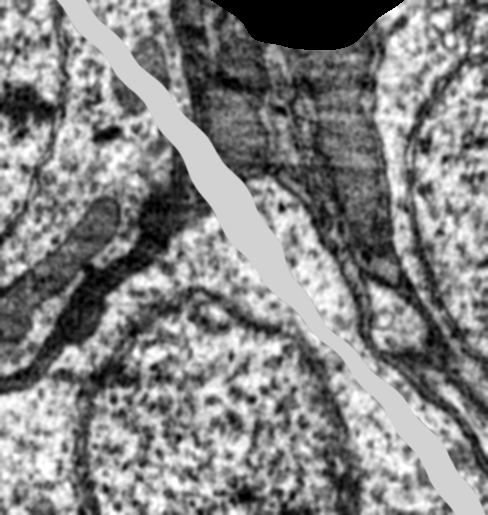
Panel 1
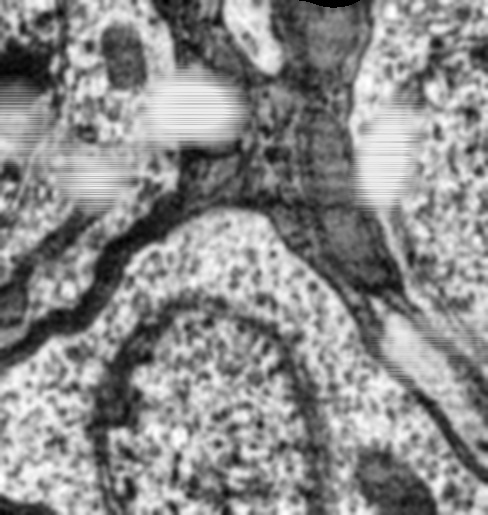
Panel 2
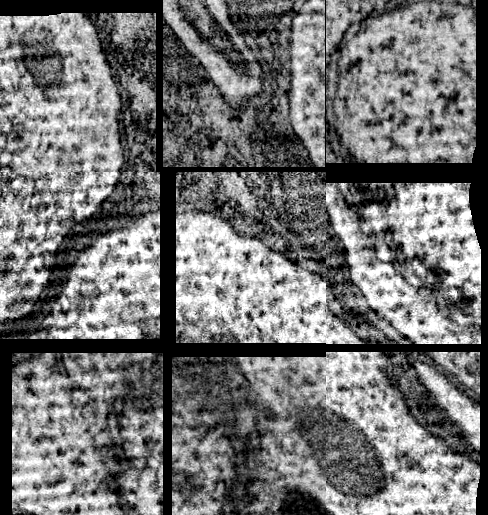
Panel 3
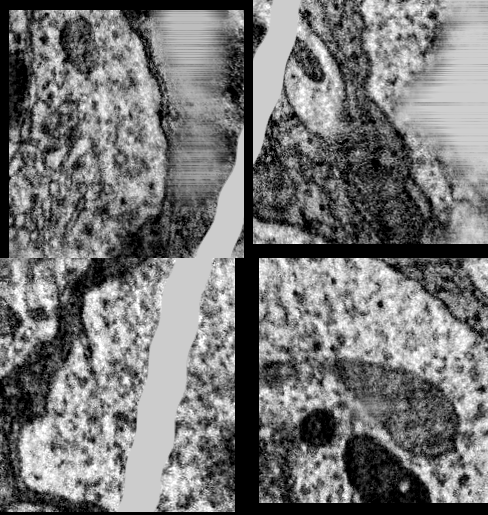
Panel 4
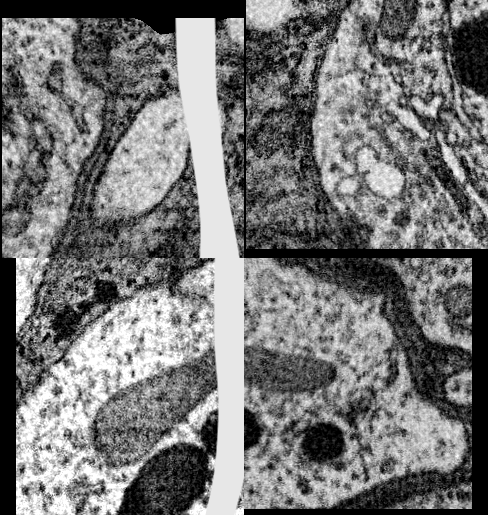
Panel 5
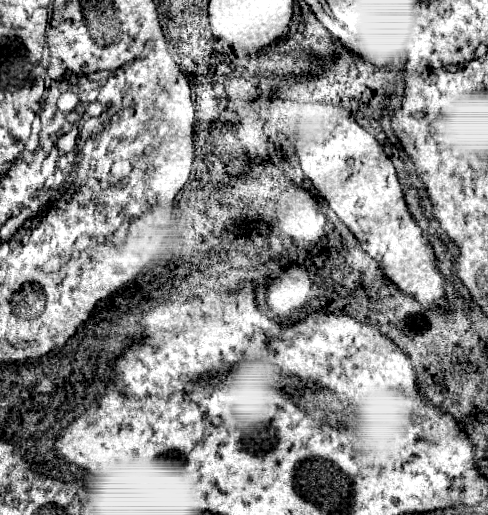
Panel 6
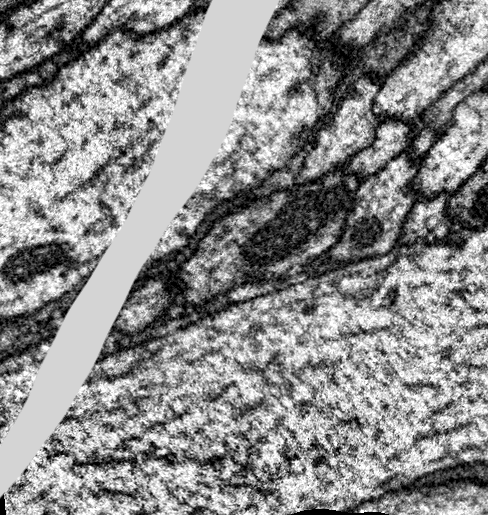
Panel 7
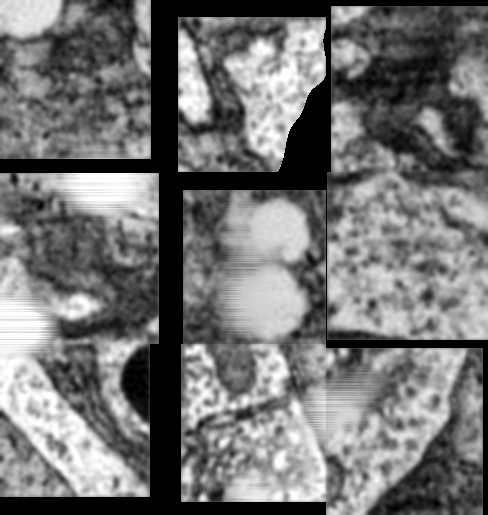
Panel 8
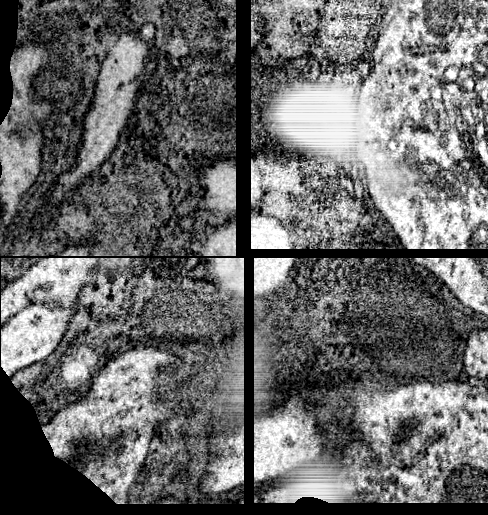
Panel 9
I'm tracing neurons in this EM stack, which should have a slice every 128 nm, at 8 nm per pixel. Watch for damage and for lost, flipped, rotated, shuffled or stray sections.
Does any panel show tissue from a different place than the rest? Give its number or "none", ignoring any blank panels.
7

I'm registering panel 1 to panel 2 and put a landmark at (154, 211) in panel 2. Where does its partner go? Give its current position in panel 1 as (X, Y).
(157, 238)

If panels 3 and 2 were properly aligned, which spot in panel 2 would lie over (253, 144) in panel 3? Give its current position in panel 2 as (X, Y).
(317, 173)

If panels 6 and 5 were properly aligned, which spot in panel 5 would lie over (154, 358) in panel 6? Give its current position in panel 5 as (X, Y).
(341, 352)

